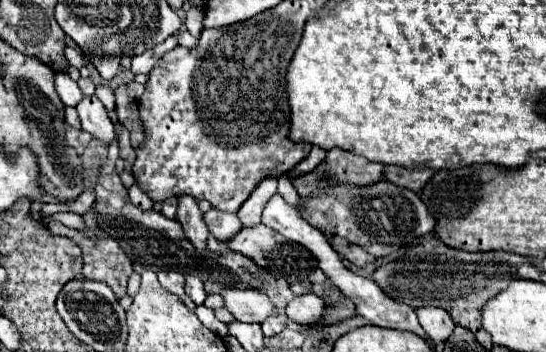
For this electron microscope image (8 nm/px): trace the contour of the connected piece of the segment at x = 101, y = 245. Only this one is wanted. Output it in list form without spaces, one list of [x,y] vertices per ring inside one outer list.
[[[90,210],[88,214],[84,214],[84,220],[86,220],[88,230],[94,232],[94,236],[98,238],[96,244],[94,244],[82,230],[66,228],[66,226],[60,224],[60,222],[48,220],[46,226],[48,226],[48,230],[50,230],[52,234],[68,236],[70,240],[74,240],[74,242],[82,248],[82,254],[84,254],[84,270],[82,270],[82,274],[84,274],[84,278],[88,278],[88,280],[98,280],[98,282],[106,282],[106,284],[114,290],[116,298],[122,298],[122,296],[126,294],[126,284],[128,284],[128,278],[130,278],[130,274],[132,274],[132,262],[128,262],[128,258],[126,258],[126,254],[120,250],[118,242],[114,242],[114,240],[108,238],[106,234],[102,234],[102,230],[96,226],[96,214],[94,214],[94,210]]]

